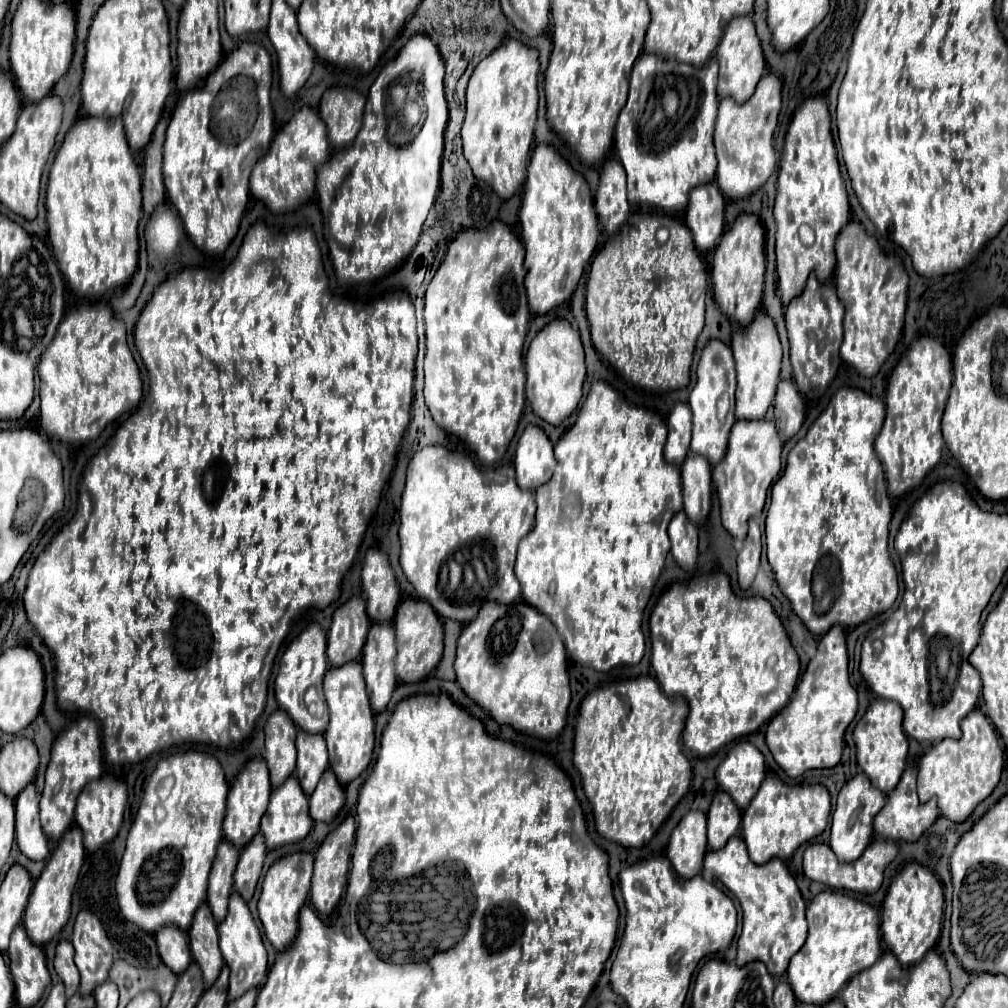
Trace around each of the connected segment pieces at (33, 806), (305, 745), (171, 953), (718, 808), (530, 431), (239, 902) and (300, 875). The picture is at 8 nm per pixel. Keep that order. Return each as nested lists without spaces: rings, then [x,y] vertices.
[[[35,784],[27,786],[15,798],[15,838],[29,860],[45,860],[49,856],[49,842],[39,822],[39,794]]]
[[[299,730],[297,734],[297,780],[307,796],[315,790],[321,774],[329,768],[327,762],[327,746],[321,734],[309,734]]]
[[[167,926],[155,934],[155,940],[157,940],[157,952],[161,956],[161,962],[173,974],[183,974],[183,970],[191,964],[191,952],[187,946],[185,932]]]
[[[719,790],[713,798],[713,804],[707,812],[707,836],[709,836],[709,850],[719,850],[727,844],[729,838],[739,834],[741,814],[731,796]]]
[[[527,426],[521,434],[513,466],[523,490],[535,490],[551,478],[555,468],[553,444],[539,426]]]
[[[233,892],[229,898],[229,914],[227,918],[219,924],[219,948],[225,960],[225,966],[231,970],[229,974],[229,1000],[239,998],[245,994],[249,988],[261,988],[263,982],[267,980],[267,950],[261,940],[261,932],[253,922],[253,916],[247,908],[247,902]]]
[[[295,852],[295,854],[289,854],[285,858],[277,860],[269,868],[269,872],[263,880],[263,890],[261,890],[257,910],[259,910],[259,920],[263,924],[265,936],[277,952],[287,950],[287,946],[291,946],[291,942],[295,940],[295,934],[299,928],[299,924],[297,924],[299,910],[303,904],[307,904],[307,896],[309,896],[309,888],[311,888],[311,874],[313,874],[313,854]]]

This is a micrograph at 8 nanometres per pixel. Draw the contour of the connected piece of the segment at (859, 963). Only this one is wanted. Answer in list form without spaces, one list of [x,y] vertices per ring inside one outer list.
[[[819,892],[807,906],[809,936],[803,948],[791,958],[787,982],[803,1004],[825,1006],[843,990],[843,986],[859,972],[871,968],[881,956],[879,914],[869,904],[839,892]]]

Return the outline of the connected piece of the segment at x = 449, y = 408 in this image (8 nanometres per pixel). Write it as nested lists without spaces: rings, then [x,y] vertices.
[[[493,222],[487,230],[477,232],[477,230],[461,230],[459,236],[449,244],[447,254],[435,274],[435,278],[431,280],[427,294],[425,294],[425,404],[433,416],[433,420],[437,422],[439,428],[447,430],[449,434],[455,434],[457,438],[461,438],[483,464],[495,464],[497,460],[503,458],[503,454],[509,448],[509,442],[515,436],[519,418],[523,414],[523,406],[525,406],[525,364],[523,364],[523,344],[525,344],[525,334],[529,328],[529,318],[531,318],[531,310],[527,306],[527,292],[525,292],[525,250],[523,244],[519,242],[517,236],[513,236],[513,232],[509,230],[509,226],[505,226],[503,222]]]

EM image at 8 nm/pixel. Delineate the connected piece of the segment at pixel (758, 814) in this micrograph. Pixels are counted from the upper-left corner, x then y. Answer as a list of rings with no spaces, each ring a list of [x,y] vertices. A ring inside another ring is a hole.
[[[767,776],[749,808],[743,812],[743,842],[747,844],[751,862],[763,864],[771,858],[791,858],[801,844],[813,840],[825,830],[829,814],[831,798],[825,786],[787,786],[777,776]]]

